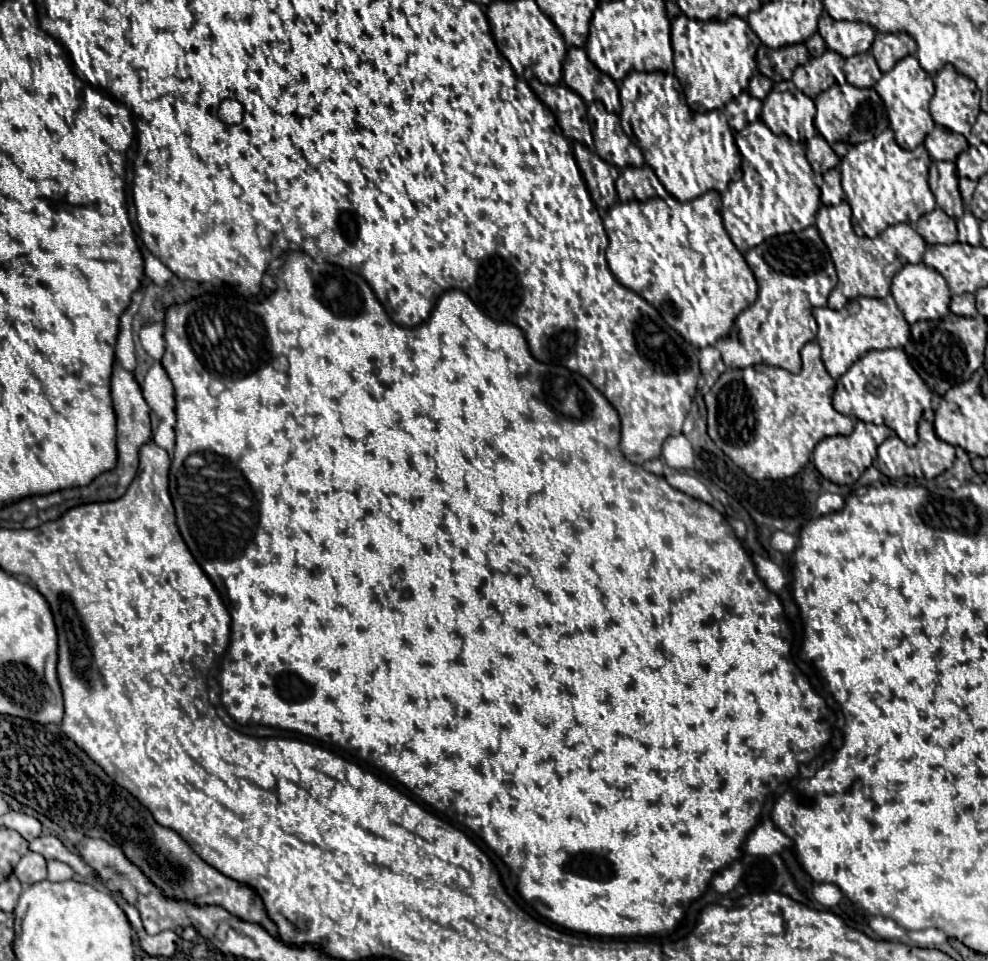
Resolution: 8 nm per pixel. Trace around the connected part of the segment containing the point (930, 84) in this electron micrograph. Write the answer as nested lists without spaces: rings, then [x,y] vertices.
[[[908,55],[902,61],[898,61],[894,65],[894,69],[890,69],[888,73],[882,75],[882,79],[874,85],[874,89],[886,105],[890,129],[894,131],[896,143],[902,149],[916,149],[918,145],[922,145],[926,135],[934,129],[934,121],[930,117],[930,111],[928,111],[928,103],[934,95],[934,81],[920,67],[918,59],[914,55]]]

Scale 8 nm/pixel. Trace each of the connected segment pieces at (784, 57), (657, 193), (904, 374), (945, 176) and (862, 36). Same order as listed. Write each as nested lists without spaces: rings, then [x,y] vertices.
[[[802,43],[780,47],[776,51],[762,45],[762,47],[758,47],[758,55],[756,55],[760,73],[768,75],[768,79],[772,79],[774,83],[790,79],[792,71],[798,65],[808,63],[808,59],[810,59],[810,53]]]
[[[648,165],[622,169],[615,186],[621,202],[646,201],[653,197],[666,199],[669,196],[669,193]]]
[[[884,349],[866,353],[838,379],[832,405],[842,415],[856,417],[864,423],[886,425],[894,429],[906,445],[914,445],[918,441],[918,421],[923,408],[931,405],[932,396],[933,392],[914,371],[902,349]]]
[[[952,161],[933,162],[929,168],[928,183],[938,207],[954,219],[964,215],[964,203],[958,191],[956,165]]]
[[[824,13],[818,21],[818,33],[826,41],[830,51],[836,51],[842,57],[852,57],[864,53],[872,47],[876,31],[862,21],[836,21]]]

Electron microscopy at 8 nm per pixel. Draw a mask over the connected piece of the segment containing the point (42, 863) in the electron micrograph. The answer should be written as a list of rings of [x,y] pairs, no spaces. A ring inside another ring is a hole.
[[[28,851],[14,869],[16,877],[22,885],[32,885],[36,881],[46,879],[46,859],[34,851]]]

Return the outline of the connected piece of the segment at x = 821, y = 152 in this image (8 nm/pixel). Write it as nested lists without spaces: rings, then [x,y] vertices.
[[[816,135],[806,145],[806,157],[814,169],[814,173],[824,175],[830,169],[836,169],[840,165],[840,157],[832,151],[832,147],[826,143],[824,137]]]

